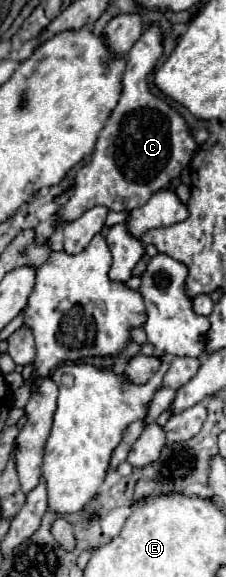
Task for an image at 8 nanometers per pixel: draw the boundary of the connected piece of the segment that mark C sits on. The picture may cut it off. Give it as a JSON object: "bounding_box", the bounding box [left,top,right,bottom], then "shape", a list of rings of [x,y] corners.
{"bounding_box":[61,24,197,220],"shape":[[[151,24],[127,54],[121,100],[101,130],[89,164],[75,176],[75,194],[61,206],[63,220],[75,220],[97,204],[109,210],[139,208],[153,192],[167,188],[171,178],[179,176],[181,168],[191,162],[197,142],[191,138],[185,118],[161,96],[149,92],[149,74],[161,56],[163,30],[159,24]]]}

